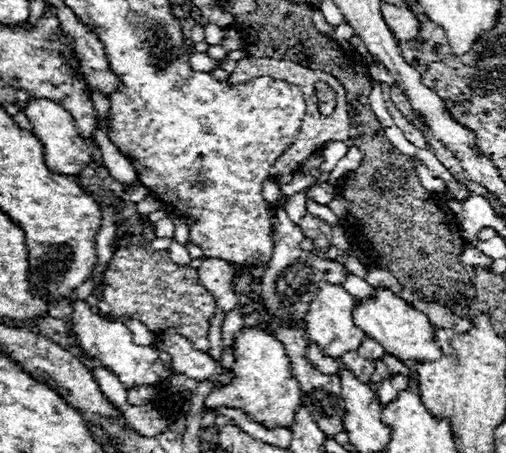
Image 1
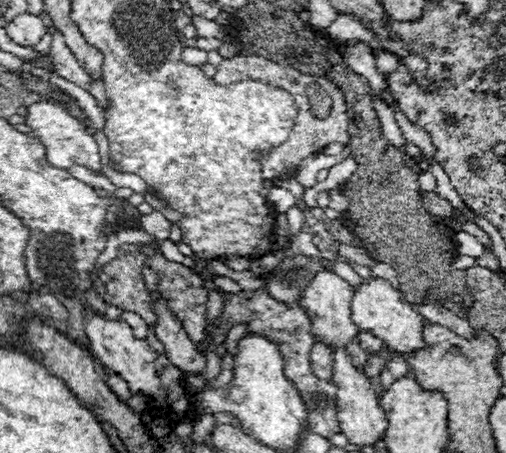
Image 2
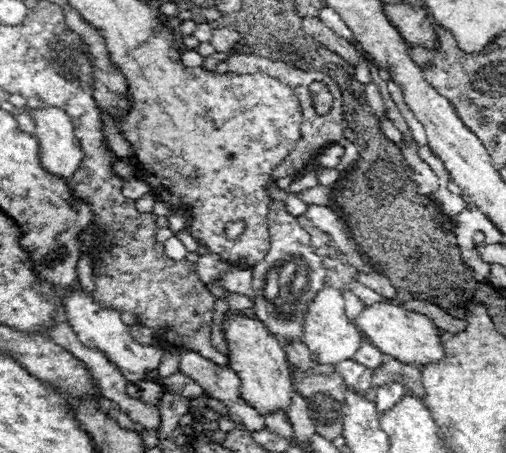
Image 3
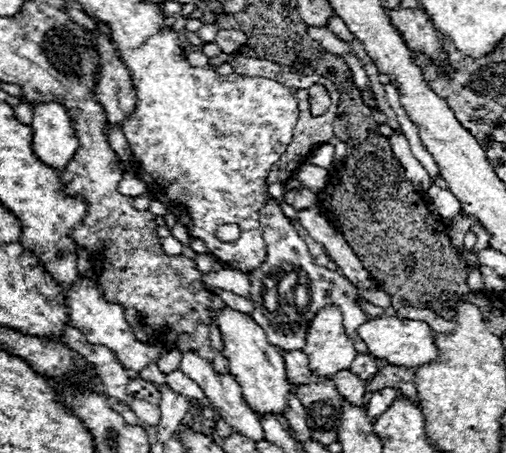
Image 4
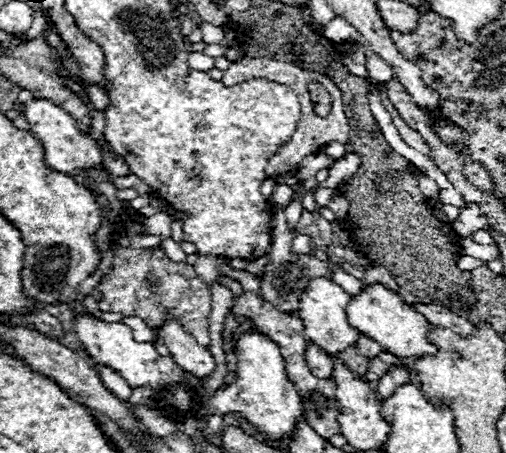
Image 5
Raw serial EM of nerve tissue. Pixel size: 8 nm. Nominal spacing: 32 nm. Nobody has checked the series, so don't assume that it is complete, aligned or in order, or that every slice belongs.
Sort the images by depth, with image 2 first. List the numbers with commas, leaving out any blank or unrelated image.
2, 5, 1, 3, 4

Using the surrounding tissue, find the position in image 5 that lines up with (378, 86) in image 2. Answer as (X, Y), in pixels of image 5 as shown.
(374, 89)

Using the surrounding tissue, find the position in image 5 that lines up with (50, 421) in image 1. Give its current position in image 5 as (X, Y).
(51, 415)

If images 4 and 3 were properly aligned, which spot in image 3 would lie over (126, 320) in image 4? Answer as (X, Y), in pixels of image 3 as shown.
(124, 323)

